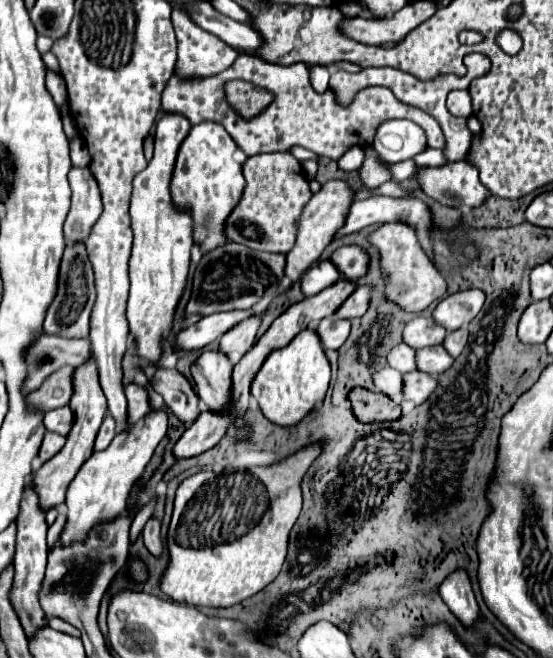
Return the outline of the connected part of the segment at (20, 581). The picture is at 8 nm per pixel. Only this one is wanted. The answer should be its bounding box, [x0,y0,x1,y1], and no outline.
[11,484,47,636]

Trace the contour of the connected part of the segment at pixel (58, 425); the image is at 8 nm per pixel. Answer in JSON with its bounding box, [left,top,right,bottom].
[43,406,73,436]

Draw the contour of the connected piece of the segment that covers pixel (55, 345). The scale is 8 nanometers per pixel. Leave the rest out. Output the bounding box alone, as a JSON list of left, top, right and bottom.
[23,336,91,392]

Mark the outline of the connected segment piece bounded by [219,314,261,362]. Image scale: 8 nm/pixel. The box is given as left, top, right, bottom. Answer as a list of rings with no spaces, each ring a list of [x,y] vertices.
[[[261,314],[249,316],[243,322],[235,324],[231,330],[227,330],[221,338],[221,350],[231,358],[231,362],[239,362],[241,356],[249,352],[249,348],[255,342],[255,334],[261,324]]]

